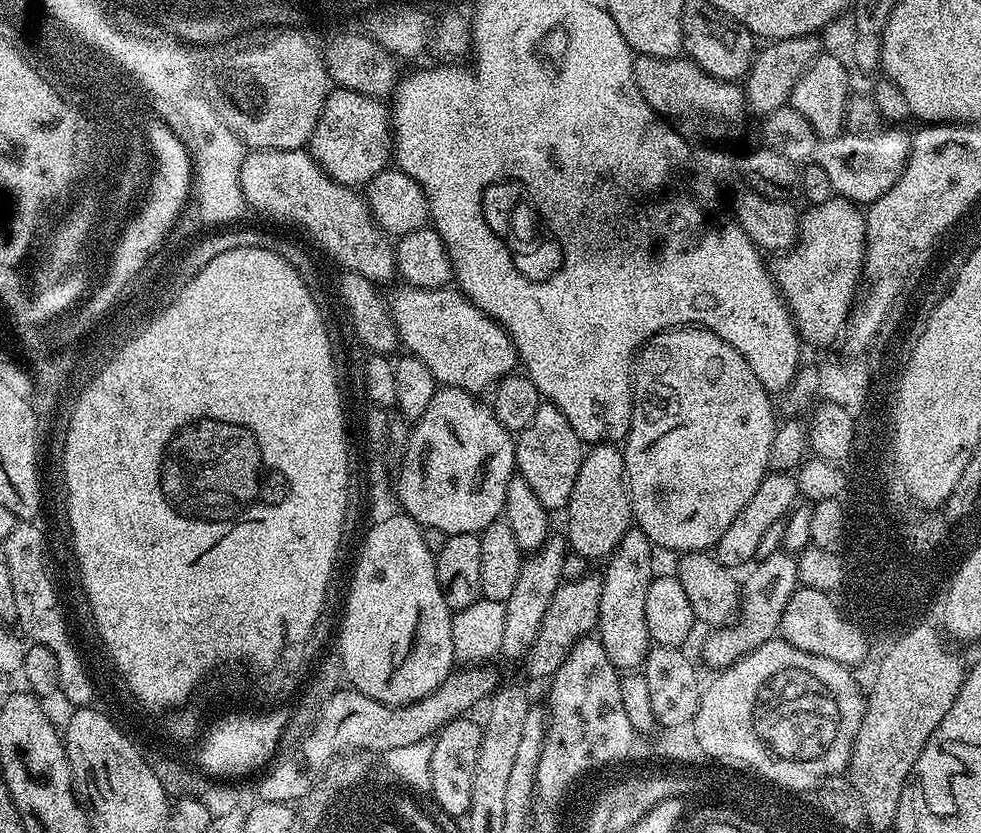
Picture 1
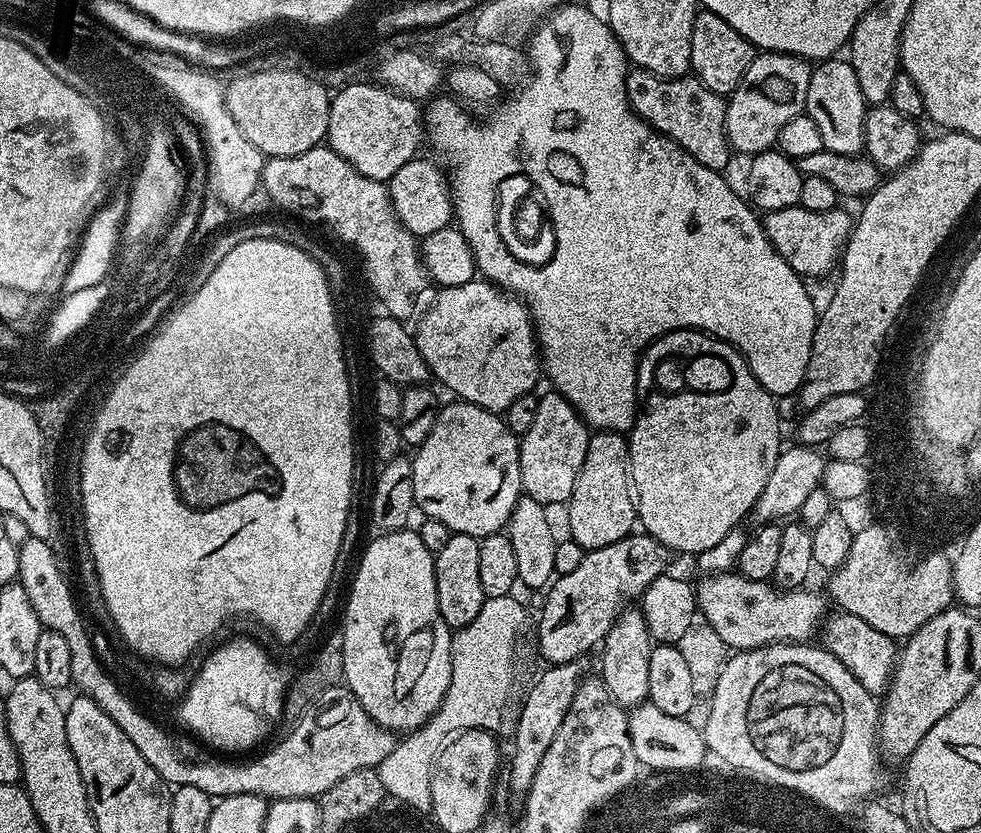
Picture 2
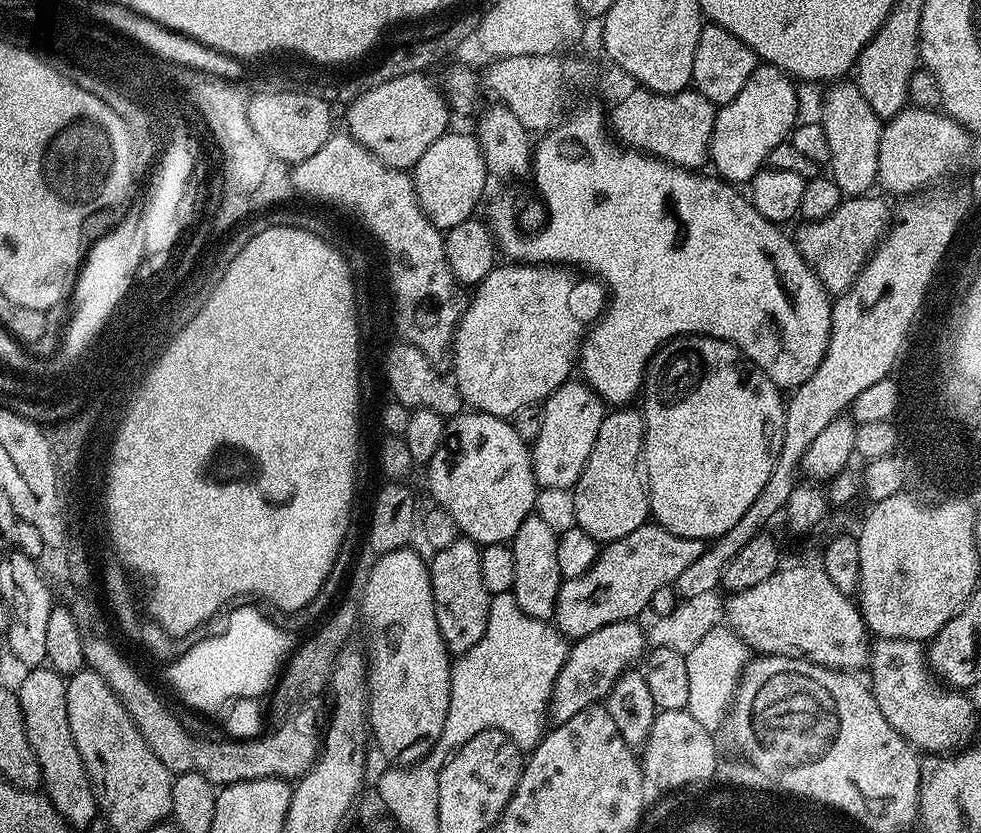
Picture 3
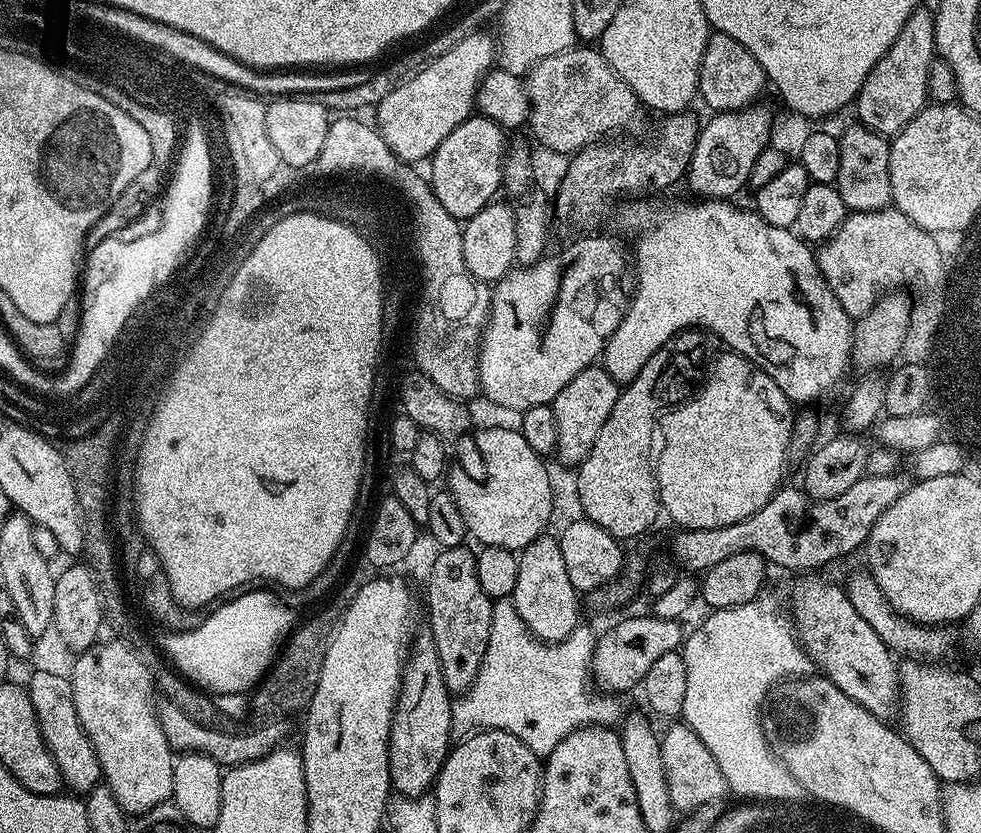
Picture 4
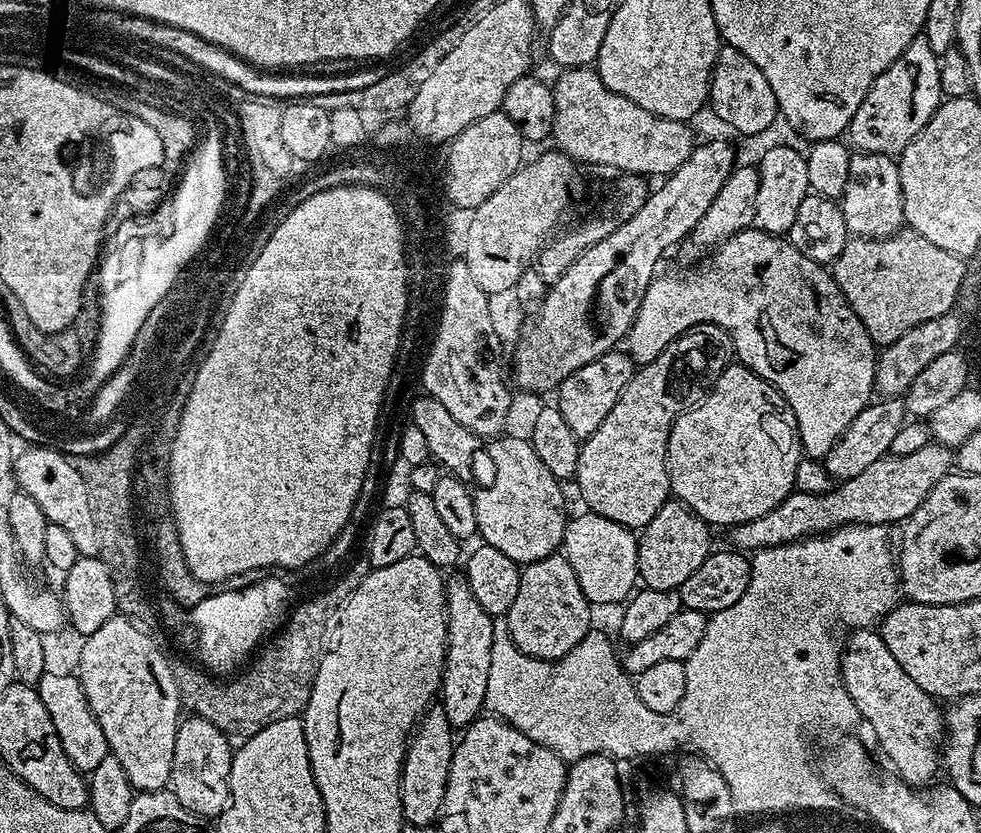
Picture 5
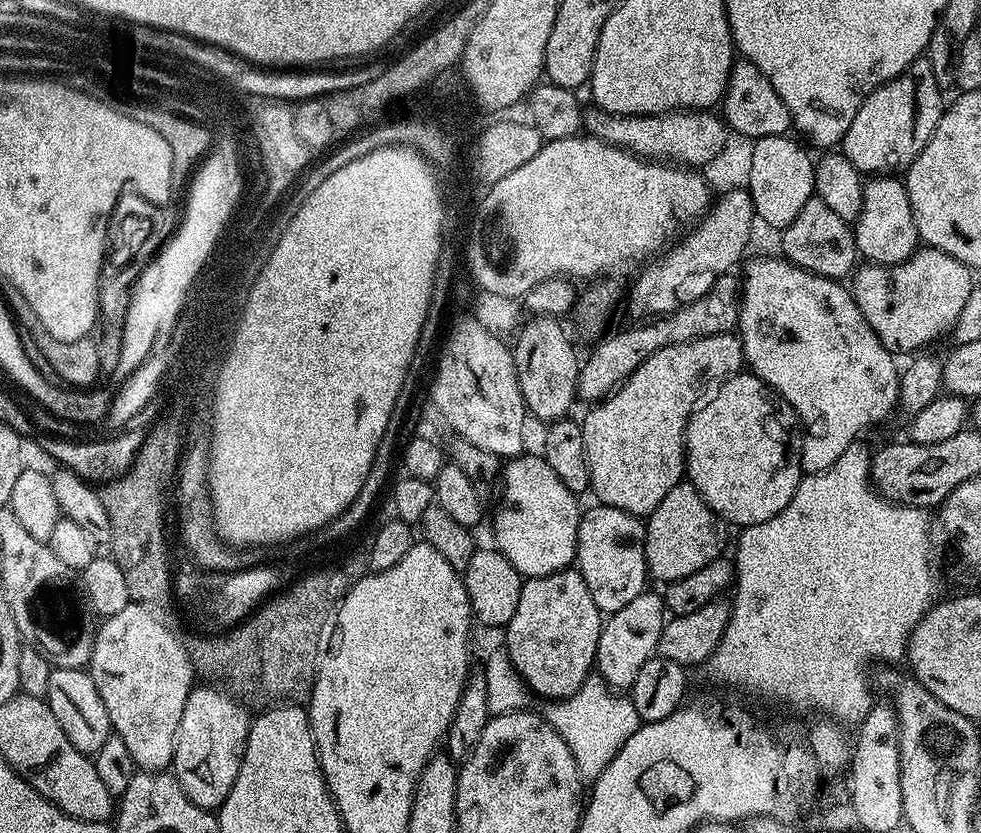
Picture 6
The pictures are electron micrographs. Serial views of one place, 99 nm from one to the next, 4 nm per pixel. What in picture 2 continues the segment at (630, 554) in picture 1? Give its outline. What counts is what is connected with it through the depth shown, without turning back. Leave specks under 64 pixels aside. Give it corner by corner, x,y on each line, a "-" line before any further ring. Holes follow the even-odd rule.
628,606
606,634
602,645
604,653
600,656
599,679
604,681
604,688
626,710
637,708
648,700
650,690
650,654
654,641
646,626
646,618
639,607

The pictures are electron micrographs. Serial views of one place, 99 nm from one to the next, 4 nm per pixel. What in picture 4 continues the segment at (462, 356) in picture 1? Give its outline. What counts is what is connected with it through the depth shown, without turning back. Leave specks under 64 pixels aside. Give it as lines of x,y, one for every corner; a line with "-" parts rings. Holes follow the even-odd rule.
588,234
585,235
583,238
585,240
580,240
577,244
572,244
569,248
564,248
561,252
556,252
551,256
551,254
545,255
537,264
529,264
527,266
516,266
513,267
501,280
495,281
494,287
491,289
492,293
492,307
488,313
488,322
484,330
484,335
480,342
480,358
479,358
479,365
480,365
480,392
482,396
485,396
486,399
489,400
492,404
497,404
500,408
509,408
513,414
519,414
521,412
525,412
527,408
530,406
538,406
539,404
551,404
553,398
559,394
562,390
562,386
566,386
566,382
570,382
570,378
574,378
578,374
582,374
582,370
586,370
587,368
593,367
601,359
604,347
608,344
608,339
612,337
614,334
614,330
618,330
618,326
622,322
622,318
624,317
625,312
628,310
628,306
630,303
630,297
634,291
634,272
633,269
630,267
630,256
624,253
624,248
622,245
619,244
616,240
611,240
608,236
592,236
596,234

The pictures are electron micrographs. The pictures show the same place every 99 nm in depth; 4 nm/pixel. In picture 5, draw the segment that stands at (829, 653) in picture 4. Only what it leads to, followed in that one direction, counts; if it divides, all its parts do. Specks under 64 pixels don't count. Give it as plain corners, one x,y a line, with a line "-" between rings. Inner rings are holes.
857,628
849,636
852,637
849,640
847,637
840,654
840,673
846,694
850,694
859,710
861,721
872,727
881,750
896,767
895,775
917,790
931,785
936,771
939,773
942,768
946,725
941,705
898,666
894,654
886,650
879,631

